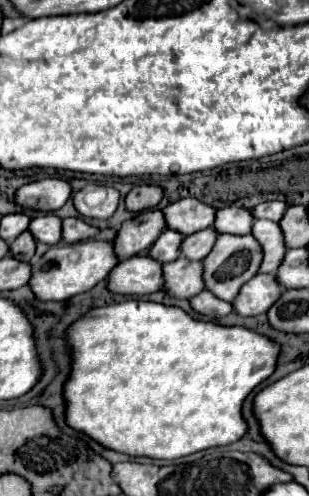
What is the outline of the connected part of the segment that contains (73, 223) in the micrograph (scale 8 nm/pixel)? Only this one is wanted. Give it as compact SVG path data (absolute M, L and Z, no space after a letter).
M65 218L63 220L63 242L67 242L67 244L91 240L97 232L99 232L97 228L89 226L81 218Z

